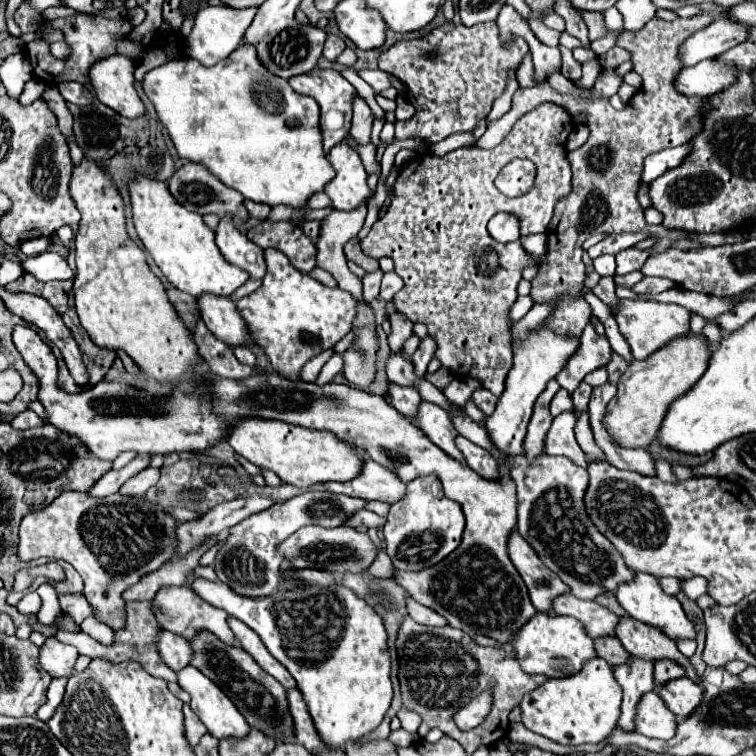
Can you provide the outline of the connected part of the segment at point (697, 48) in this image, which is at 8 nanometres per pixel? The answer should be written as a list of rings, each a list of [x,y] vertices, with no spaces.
[[[725,16],[717,18],[711,26],[697,30],[679,46],[679,60],[683,66],[695,66],[701,60],[715,58],[717,54],[741,44],[745,40],[745,30],[747,26],[739,22]]]

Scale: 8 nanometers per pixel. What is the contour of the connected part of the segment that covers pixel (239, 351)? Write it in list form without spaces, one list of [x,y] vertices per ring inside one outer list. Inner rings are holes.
[[[231,346],[231,350],[233,350],[233,354],[237,356],[239,362],[243,362],[247,366],[255,366],[257,360],[255,360],[255,354],[251,350],[247,350],[245,346]]]

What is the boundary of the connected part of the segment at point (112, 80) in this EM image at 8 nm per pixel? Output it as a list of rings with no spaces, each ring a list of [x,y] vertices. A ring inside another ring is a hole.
[[[119,54],[101,58],[89,68],[89,84],[97,98],[127,118],[145,114],[145,106],[133,86],[133,70],[133,60]]]

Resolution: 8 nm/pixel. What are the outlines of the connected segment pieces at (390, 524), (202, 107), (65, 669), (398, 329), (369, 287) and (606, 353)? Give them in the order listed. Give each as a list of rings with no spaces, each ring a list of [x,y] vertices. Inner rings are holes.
[[[419,476],[407,482],[405,496],[395,502],[389,510],[385,532],[387,554],[393,558],[397,570],[423,570],[429,568],[447,554],[451,554],[459,542],[465,528],[465,516],[461,504],[445,498],[441,482],[437,476]]]
[[[243,44],[239,46],[229,58],[217,62],[215,66],[207,68],[203,64],[199,64],[197,60],[193,58],[179,58],[179,60],[169,60],[153,70],[149,70],[145,76],[143,76],[143,92],[145,96],[153,102],[155,106],[155,112],[159,116],[159,122],[167,128],[173,144],[175,144],[175,150],[179,154],[179,158],[183,160],[189,160],[189,162],[197,162],[197,164],[203,164],[211,174],[215,174],[223,184],[227,184],[229,188],[235,188],[239,190],[245,198],[249,200],[255,200],[255,202],[265,202],[269,206],[277,206],[277,204],[287,204],[287,206],[303,206],[305,200],[309,198],[309,194],[315,194],[317,190],[323,190],[325,182],[329,182],[333,178],[333,170],[329,166],[329,160],[325,158],[323,154],[323,146],[321,146],[321,130],[319,130],[319,106],[317,102],[311,98],[311,96],[303,96],[303,94],[297,94],[285,78],[279,78],[275,74],[269,74],[269,70],[263,66],[263,62],[259,60],[257,56],[257,50],[253,44]]]
[[[47,638],[39,648],[39,664],[51,678],[69,678],[75,672],[75,662],[79,658],[77,648],[59,642],[57,638]]]
[[[395,312],[389,320],[391,322],[391,332],[387,341],[391,351],[396,353],[402,349],[405,340],[412,335],[413,323],[399,312]]]
[[[377,270],[377,274],[365,274],[363,276],[363,298],[365,298],[365,302],[373,302],[379,296],[381,276],[383,276],[381,270]]]
[[[587,324],[587,328],[581,334],[581,348],[579,352],[569,358],[569,362],[565,364],[565,368],[561,370],[561,374],[557,374],[557,382],[561,388],[565,388],[569,394],[573,394],[573,390],[577,390],[577,386],[581,384],[581,380],[585,378],[585,374],[589,374],[591,370],[605,366],[611,358],[611,346],[609,340],[605,336],[597,336],[593,326]]]

